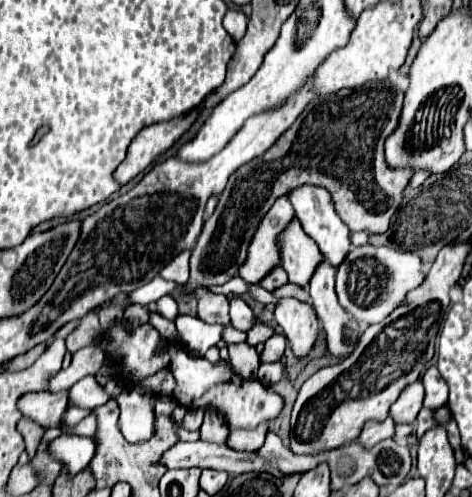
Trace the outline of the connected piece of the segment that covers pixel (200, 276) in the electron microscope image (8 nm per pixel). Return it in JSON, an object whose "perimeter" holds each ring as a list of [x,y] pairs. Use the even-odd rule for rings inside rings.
{"perimeter":[[[382,80],[368,82],[366,86],[354,90],[340,90],[334,94],[334,104],[330,96],[328,104],[320,108],[318,100],[312,100],[298,120],[278,138],[278,142],[266,150],[266,154],[244,164],[230,176],[224,192],[218,198],[218,212],[214,214],[226,218],[212,218],[204,222],[204,230],[190,258],[190,280],[184,286],[186,292],[194,290],[198,318],[226,326],[222,338],[228,344],[246,342],[246,332],[232,328],[228,298],[224,294],[210,292],[206,286],[224,284],[238,272],[238,266],[246,258],[246,248],[254,234],[254,226],[258,226],[258,218],[270,210],[278,196],[288,194],[288,190],[302,184],[318,184],[330,190],[340,218],[352,232],[366,230],[374,234],[388,230],[390,218],[400,208],[402,192],[412,176],[410,170],[390,170],[384,162],[384,138],[398,124],[402,94],[404,92],[394,88],[388,80]],[[194,282],[204,286],[194,288]]]}

